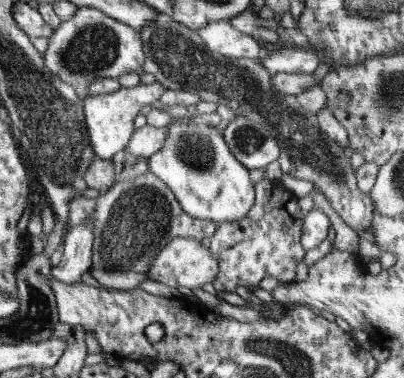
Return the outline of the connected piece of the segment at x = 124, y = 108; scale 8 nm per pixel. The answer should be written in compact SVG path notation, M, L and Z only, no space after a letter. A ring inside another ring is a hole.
M155 82L152 85L138 85L132 89L121 87L114 93L88 96L83 101L86 117L88 140L96 158L111 159L119 151L126 150L130 138L134 134L134 120L144 106L152 106L166 91L165 87Z

